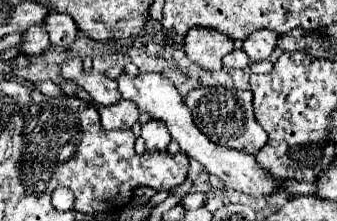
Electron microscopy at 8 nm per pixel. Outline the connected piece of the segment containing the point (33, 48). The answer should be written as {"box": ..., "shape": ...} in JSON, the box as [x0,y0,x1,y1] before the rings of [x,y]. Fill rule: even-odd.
{"box":[21,26,49,56],"shape":[[[33,26],[29,28],[27,32],[23,32],[23,44],[21,44],[21,50],[29,56],[35,56],[35,54],[41,54],[45,48],[49,46],[49,36],[45,32],[43,26]]]}

